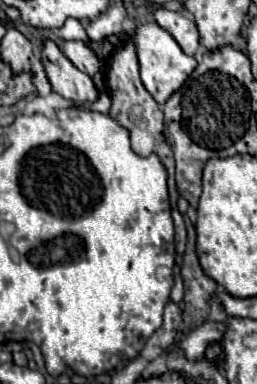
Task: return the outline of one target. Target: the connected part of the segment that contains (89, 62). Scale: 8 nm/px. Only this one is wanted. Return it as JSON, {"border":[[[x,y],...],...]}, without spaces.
{"border":[[[71,40],[63,44],[63,54],[85,74],[95,76],[95,72],[99,70],[99,60],[95,56],[95,52],[81,40]]]}

